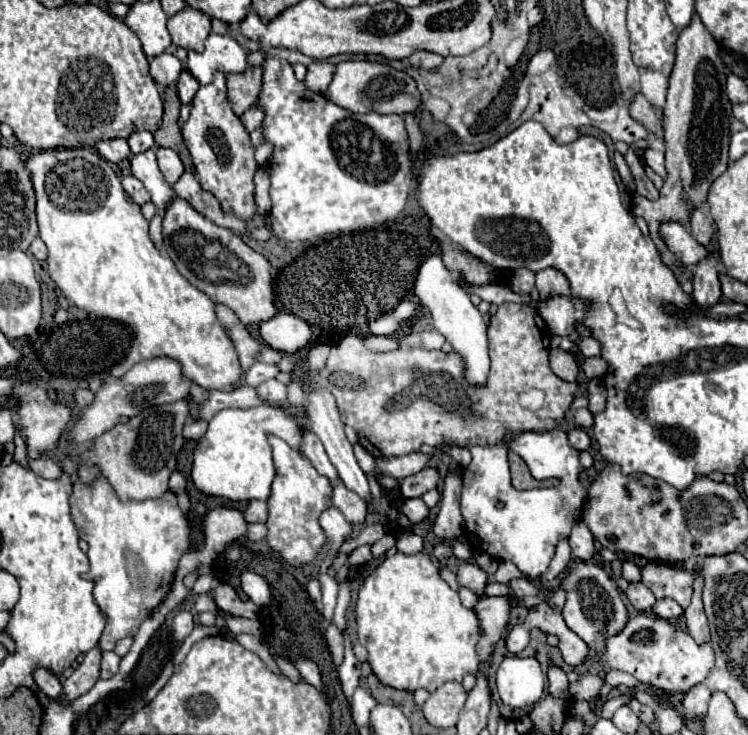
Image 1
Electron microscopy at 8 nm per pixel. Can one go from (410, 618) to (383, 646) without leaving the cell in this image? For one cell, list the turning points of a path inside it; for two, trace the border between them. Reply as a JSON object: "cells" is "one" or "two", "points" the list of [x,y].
{"cells":"one","points":[[385,620]]}

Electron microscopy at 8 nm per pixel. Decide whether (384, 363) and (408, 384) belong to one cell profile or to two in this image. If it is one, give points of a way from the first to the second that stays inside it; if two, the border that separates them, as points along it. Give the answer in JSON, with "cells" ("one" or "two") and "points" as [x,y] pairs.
{"cells":"one","points":[[396,371]]}

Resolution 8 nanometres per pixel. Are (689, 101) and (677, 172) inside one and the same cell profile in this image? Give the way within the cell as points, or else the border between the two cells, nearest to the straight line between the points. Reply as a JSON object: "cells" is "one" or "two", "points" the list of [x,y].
{"cells":"one","points":[[675,137]]}

